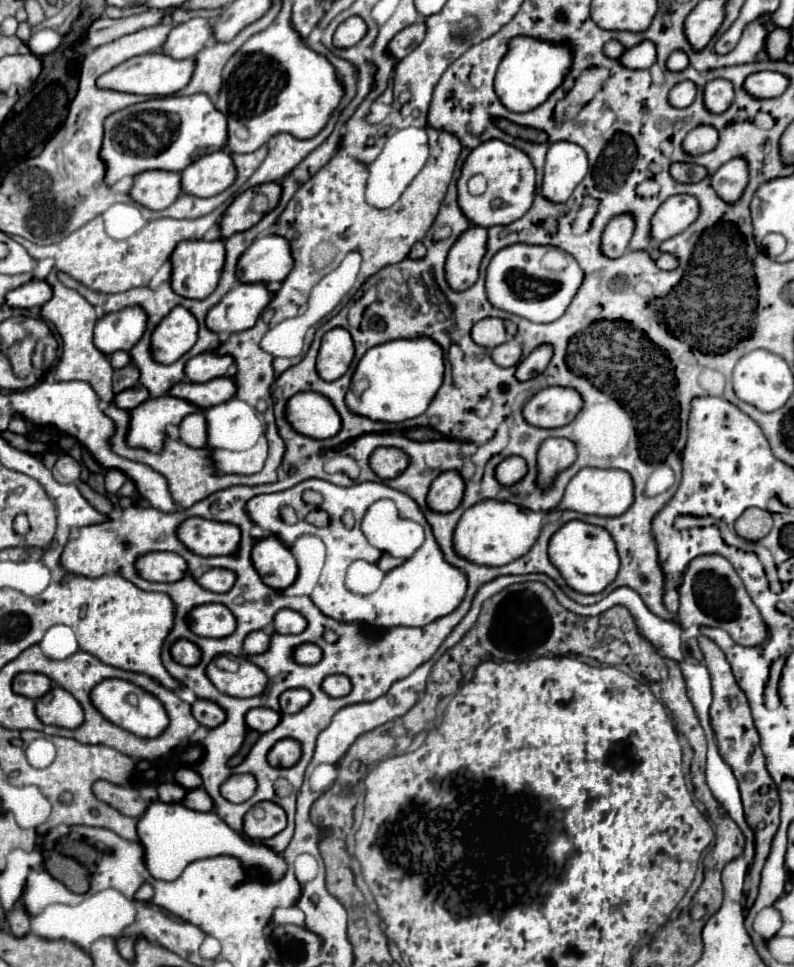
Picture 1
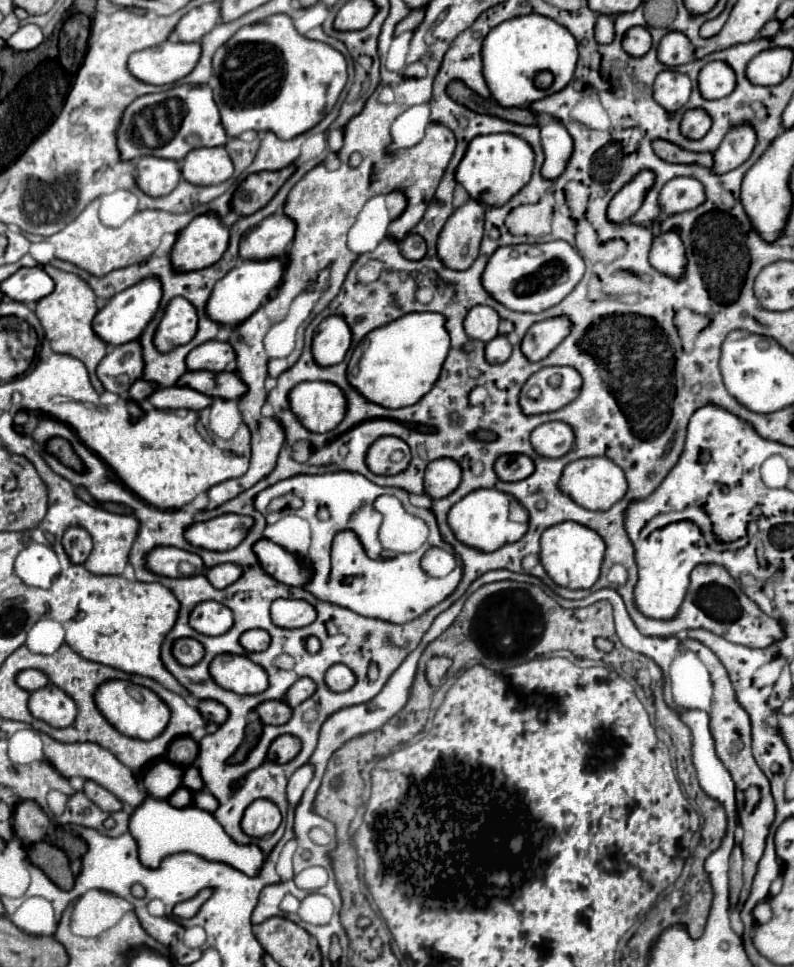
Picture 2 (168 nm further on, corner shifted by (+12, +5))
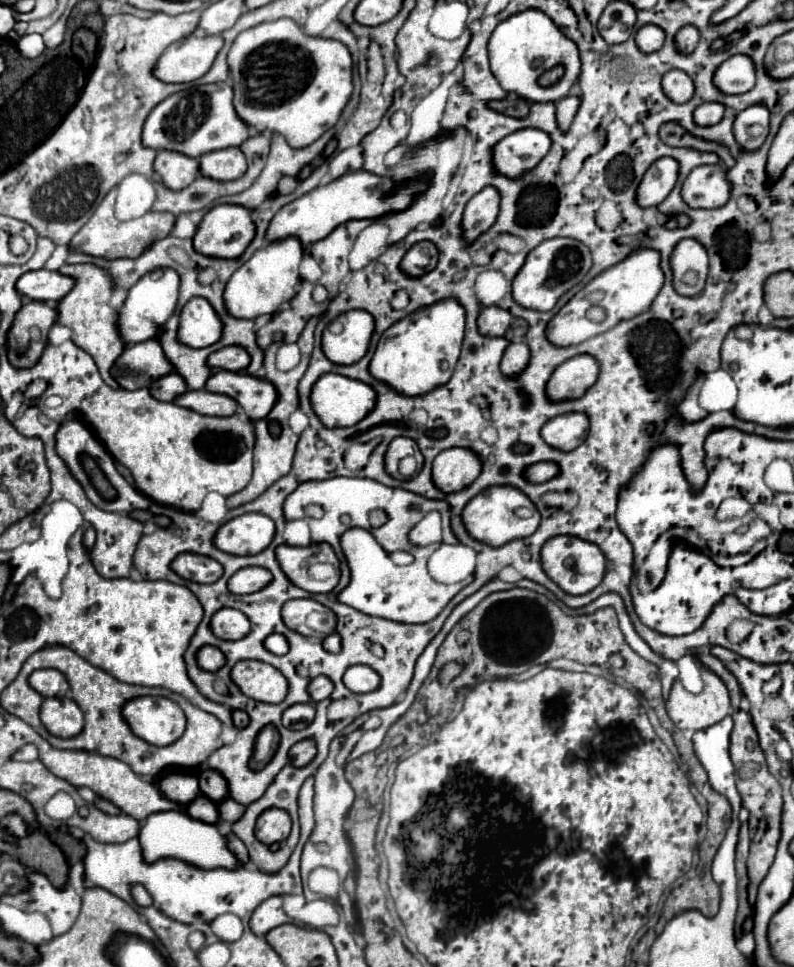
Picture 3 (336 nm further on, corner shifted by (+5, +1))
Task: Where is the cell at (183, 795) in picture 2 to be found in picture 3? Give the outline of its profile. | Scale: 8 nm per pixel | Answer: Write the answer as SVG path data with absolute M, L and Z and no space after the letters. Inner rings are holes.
M199 795L195 801L191 801L187 805L187 813L193 817L193 819L199 819L203 823L211 823L215 825L219 821L219 811L217 811L217 805L211 801L211 799L205 799L205 795Z

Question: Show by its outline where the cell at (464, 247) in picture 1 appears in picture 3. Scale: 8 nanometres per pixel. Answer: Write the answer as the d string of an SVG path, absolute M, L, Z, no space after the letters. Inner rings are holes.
M491 185L471 197L463 213L463 231L467 241L477 239L477 235L485 233L495 223L499 213L499 199L499 191Z

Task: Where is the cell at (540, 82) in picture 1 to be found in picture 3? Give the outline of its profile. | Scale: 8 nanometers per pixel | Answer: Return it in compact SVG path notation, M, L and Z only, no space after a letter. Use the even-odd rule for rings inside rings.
M525 9L521 13L515 13L507 19L503 19L491 39L489 39L489 61L491 61L491 71L497 77L497 81L501 83L501 87L505 87L505 91L509 93L517 93L519 97L527 99L527 101L535 101L535 103L545 103L545 101L557 101L561 99L561 95L569 95L573 85L579 79L579 51L577 45L567 39L557 27L555 23L539 9ZM563 63L565 65L565 75L561 77L559 83L551 85L551 87L541 87L537 85L537 77Z

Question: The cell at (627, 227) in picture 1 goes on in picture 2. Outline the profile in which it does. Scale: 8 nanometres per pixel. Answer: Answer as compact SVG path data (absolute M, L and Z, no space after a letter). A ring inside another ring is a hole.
M650 171L638 173L626 187L622 187L608 205L608 221L626 223L642 205L646 191L652 187L654 175Z

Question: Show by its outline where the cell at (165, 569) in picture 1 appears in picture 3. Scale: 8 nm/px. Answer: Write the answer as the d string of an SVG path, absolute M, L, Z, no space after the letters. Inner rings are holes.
M181 553L173 561L173 571L187 581L195 583L215 583L223 575L223 565L211 557Z

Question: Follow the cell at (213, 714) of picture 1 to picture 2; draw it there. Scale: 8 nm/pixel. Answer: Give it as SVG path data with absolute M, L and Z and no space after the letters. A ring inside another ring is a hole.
M204 699L198 703L198 711L200 715L206 719L206 721L212 721L212 723L224 723L226 717L228 717L228 711L226 707L222 707L222 703L218 701L210 701L210 699Z

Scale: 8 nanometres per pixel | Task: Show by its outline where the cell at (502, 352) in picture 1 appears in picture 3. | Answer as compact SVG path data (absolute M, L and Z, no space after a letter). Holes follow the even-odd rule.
M513 341L507 349L505 349L505 355L501 359L501 373L505 377L517 377L519 373L525 371L525 367L529 365L529 357L531 357L531 351L527 347L527 343L523 341Z

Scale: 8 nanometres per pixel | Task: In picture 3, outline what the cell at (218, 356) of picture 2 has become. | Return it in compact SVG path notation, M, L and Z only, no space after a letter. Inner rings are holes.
M223 347L221 351L215 351L209 357L209 365L217 369L227 369L227 371L243 371L251 363L249 353L243 347Z

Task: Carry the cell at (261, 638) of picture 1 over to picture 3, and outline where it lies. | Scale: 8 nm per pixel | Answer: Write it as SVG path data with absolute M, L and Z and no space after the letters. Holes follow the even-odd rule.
M279 633L269 635L269 637L265 639L265 647L267 647L271 653L275 653L275 655L285 655L285 653L289 651L287 639L285 639L283 635L279 635Z

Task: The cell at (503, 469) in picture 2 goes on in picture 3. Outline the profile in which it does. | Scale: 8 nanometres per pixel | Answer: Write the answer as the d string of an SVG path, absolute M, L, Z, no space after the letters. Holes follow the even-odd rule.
M547 461L547 463L535 463L533 467L529 467L525 471L525 475L527 475L527 479L531 483L545 483L545 481L553 479L555 475L559 475L559 465L551 463L551 461Z

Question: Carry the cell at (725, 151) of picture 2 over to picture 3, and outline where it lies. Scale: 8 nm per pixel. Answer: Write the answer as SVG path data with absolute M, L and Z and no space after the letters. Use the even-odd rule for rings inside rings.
M755 103L737 113L733 135L745 151L757 151L769 133L769 109L763 103Z

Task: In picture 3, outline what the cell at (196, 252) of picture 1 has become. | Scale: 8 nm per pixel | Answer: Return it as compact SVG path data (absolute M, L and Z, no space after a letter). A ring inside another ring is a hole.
M217 205L203 217L203 221L193 237L193 243L195 243L197 251L201 251L203 255L235 259L247 249L247 245L253 241L253 237L255 237L255 223L251 217L251 209L247 209L243 205Z

